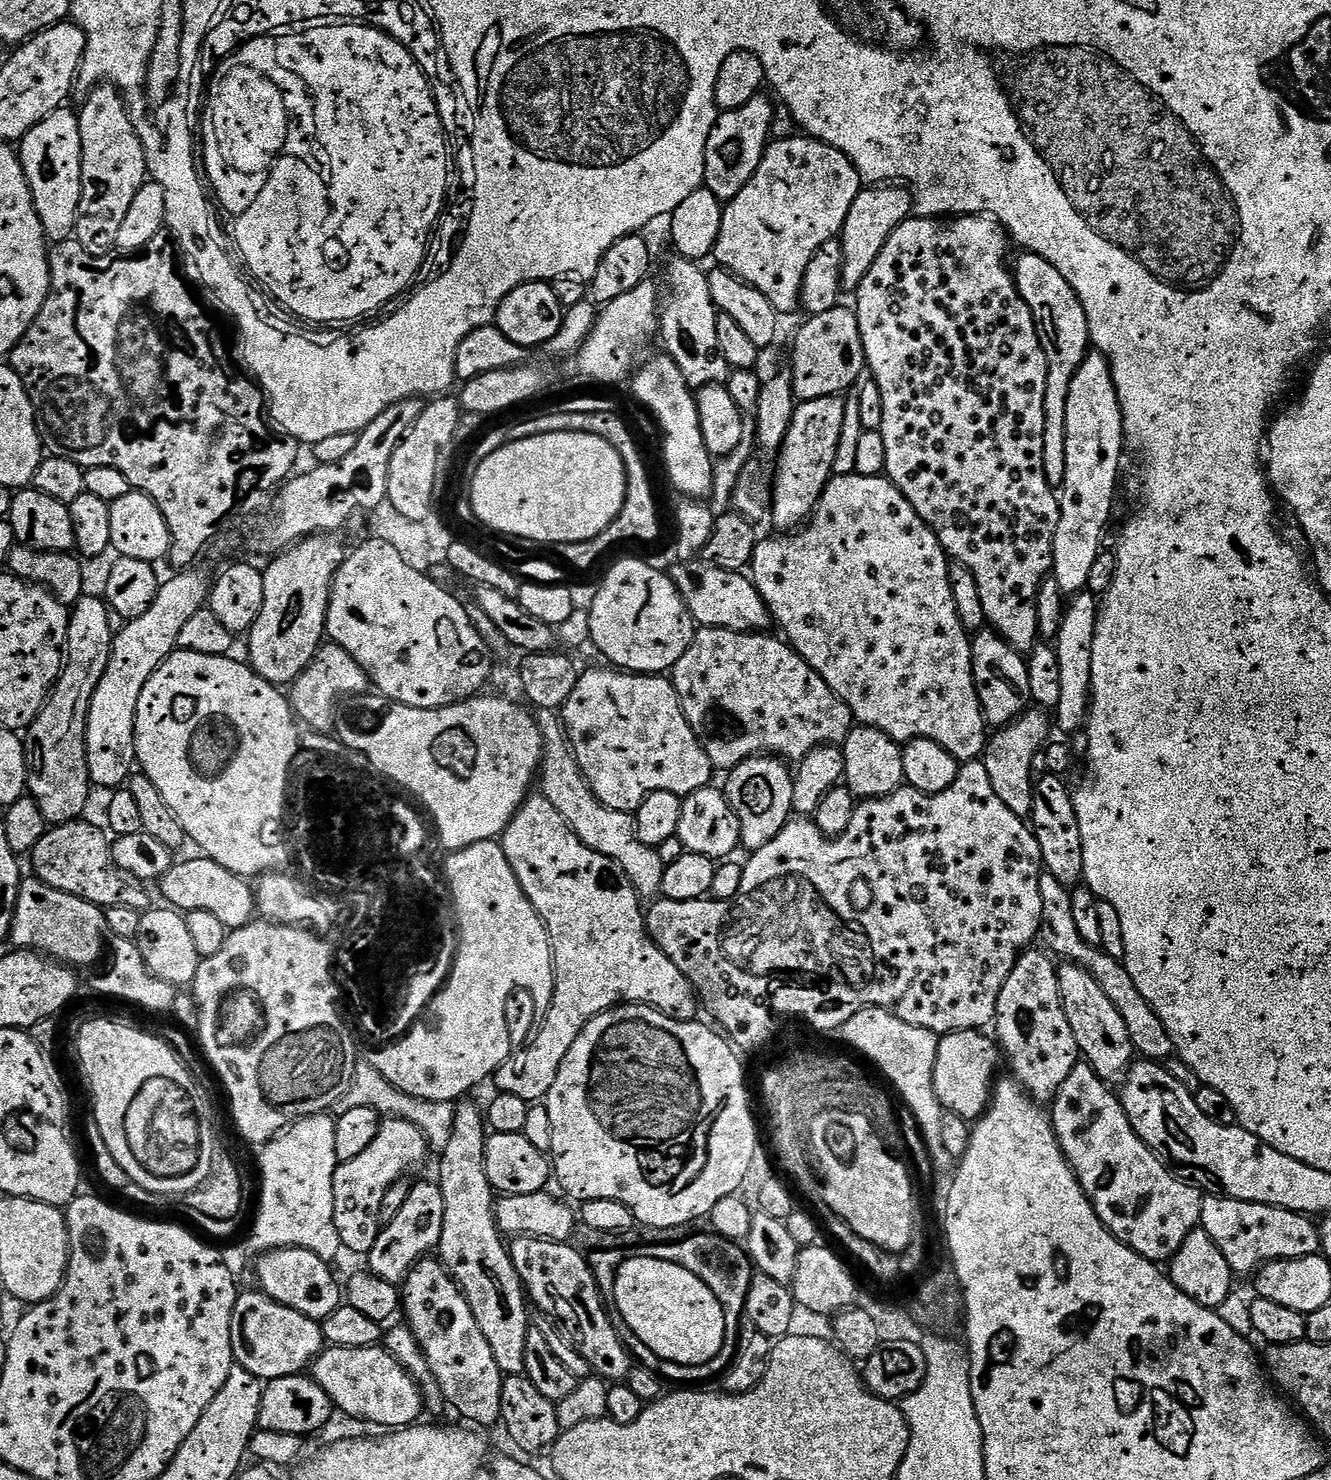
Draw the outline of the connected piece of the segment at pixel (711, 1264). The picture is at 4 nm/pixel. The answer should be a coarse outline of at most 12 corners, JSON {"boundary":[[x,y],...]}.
{"boundary":[[699,1232],[654,1254],[690,1270],[724,1305],[736,1359],[754,1265],[735,1240]]}

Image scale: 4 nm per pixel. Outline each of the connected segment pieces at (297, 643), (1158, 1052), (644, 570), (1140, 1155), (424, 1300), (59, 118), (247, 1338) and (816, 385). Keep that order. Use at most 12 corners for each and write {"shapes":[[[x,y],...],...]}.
{"shapes":[[[309,536],[269,559],[246,640],[295,684],[325,639],[346,548]],[[1040,877],[1040,936],[1118,1006],[1143,1059],[1173,1059],[1162,1018],[1123,963],[1078,934],[1072,893]],[[620,560],[588,608],[591,647],[667,673],[698,625],[671,575]],[[1087,1064],[1062,1082],[1056,1141],[1098,1218],[1171,1261],[1202,1192],[1138,1138]],[[439,1259],[404,1281],[402,1316],[443,1401],[501,1421],[503,1372]],[[65,106],[19,141],[52,244],[73,239],[82,194],[80,118]],[[241,1291],[233,1361],[262,1382],[301,1375],[323,1327]],[[851,307],[808,316],[792,344],[797,401],[839,396],[866,372]]]}

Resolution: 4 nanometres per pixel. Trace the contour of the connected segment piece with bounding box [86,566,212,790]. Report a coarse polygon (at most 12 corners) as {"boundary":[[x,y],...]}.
{"boundary":[[193,566],[112,638],[88,711],[93,785],[127,785],[138,698],[208,602]]}

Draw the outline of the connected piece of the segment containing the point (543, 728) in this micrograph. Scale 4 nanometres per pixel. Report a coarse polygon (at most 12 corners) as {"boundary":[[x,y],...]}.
{"boundary":[[557,709],[534,715],[539,791],[590,850],[659,897],[664,863],[593,794]]}

